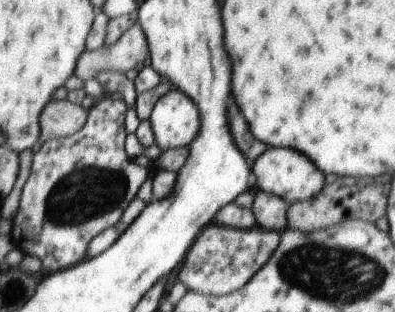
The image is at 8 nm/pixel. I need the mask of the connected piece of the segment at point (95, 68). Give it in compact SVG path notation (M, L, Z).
M138 22L124 33L116 44L84 53L76 66L75 76L85 81L96 79L100 72L106 71L112 71L119 76L133 75L141 69L148 56L149 42L142 25Z

